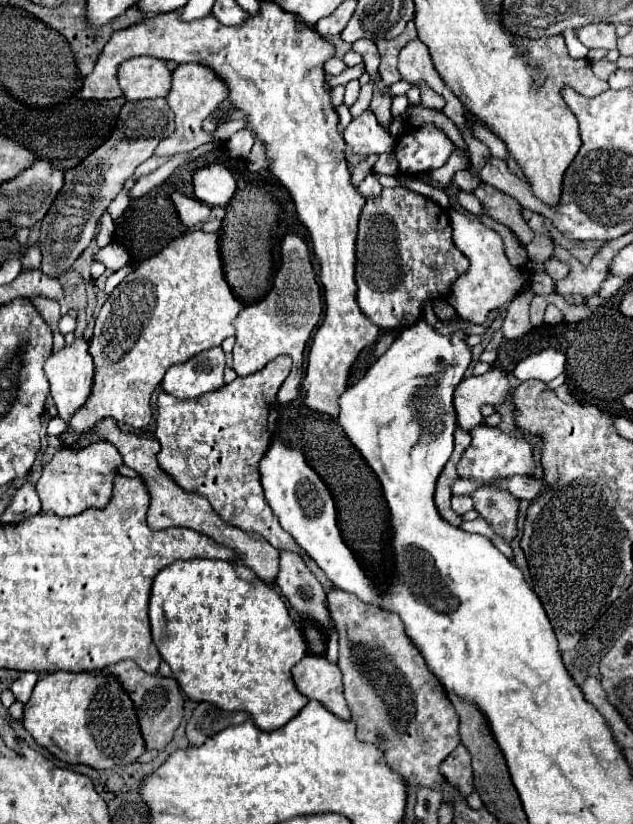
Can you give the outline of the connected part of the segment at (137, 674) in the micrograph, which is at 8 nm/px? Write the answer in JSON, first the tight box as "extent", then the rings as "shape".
{"extent":[104,661,184,749],"shape":[[[120,661],[118,665],[110,665],[104,671],[116,675],[122,681],[124,689],[130,693],[138,711],[138,721],[140,721],[142,735],[146,739],[146,747],[164,749],[172,741],[174,731],[178,729],[184,717],[184,695],[180,693],[178,681],[172,677],[162,677],[162,675],[148,675],[134,661]]]}

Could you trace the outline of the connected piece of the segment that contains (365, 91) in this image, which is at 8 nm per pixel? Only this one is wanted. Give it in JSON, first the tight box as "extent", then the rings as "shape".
{"extent":[349,78,374,118],"shape":[[[372,78],[367,85],[361,87],[357,101],[349,108],[353,118],[358,117],[369,108],[373,96],[373,85],[374,79]]]}

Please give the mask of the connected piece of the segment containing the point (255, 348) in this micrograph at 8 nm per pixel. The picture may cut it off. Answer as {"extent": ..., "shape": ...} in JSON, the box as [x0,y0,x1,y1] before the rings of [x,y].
{"extent":[234,233,322,405],"shape":[[[290,233],[284,237],[280,245],[280,267],[274,275],[274,285],[268,291],[268,295],[258,303],[248,304],[240,311],[240,315],[234,319],[236,327],[236,345],[234,345],[234,371],[238,375],[250,375],[260,371],[268,361],[272,361],[278,355],[292,357],[293,366],[291,374],[278,391],[278,404],[290,405],[300,397],[300,385],[304,379],[304,349],[306,339],[310,339],[314,327],[318,325],[322,317],[322,297],[320,287],[314,279],[310,255],[306,243]]]}

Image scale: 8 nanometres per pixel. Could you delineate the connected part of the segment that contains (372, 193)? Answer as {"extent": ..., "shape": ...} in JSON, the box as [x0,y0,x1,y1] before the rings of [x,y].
{"extent":[358,175,382,197],"shape":[[[366,175],[364,181],[358,185],[358,191],[362,193],[362,197],[378,197],[382,187],[374,175]]]}

